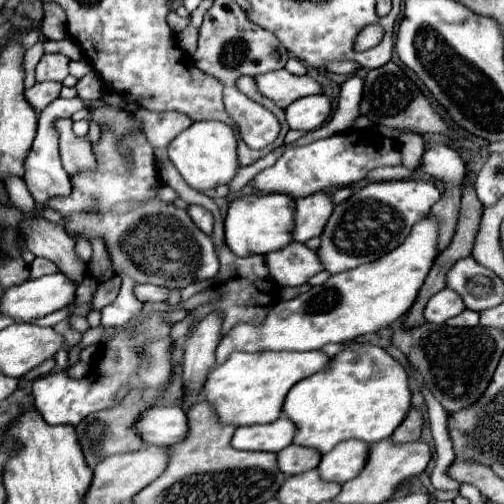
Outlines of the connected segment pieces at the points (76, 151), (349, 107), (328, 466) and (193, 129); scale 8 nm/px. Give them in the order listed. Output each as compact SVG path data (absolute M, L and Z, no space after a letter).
M60 119L54 123L54 127L60 133L60 155L64 169L70 175L94 171L96 169L96 157L92 153L92 145L88 139L76 137L72 133L72 119Z
M352 75L344 85L342 85L342 91L340 91L340 99L338 99L338 109L334 113L334 117L330 119L330 123L322 125L320 129L308 133L306 137L302 137L298 143L292 143L291 146L302 146L304 143L310 143L314 139L320 139L320 137L328 137L328 135L334 135L334 133L342 133L342 131L348 131L354 123L354 119L360 115L360 99L362 99L362 85L364 81L356 75Z
M350 439L338 443L330 453L326 453L318 465L320 477L326 481L346 483L348 479L356 477L368 459L370 445L360 439Z
M196 121L186 131L182 131L170 145L168 155L174 167L180 171L184 181L196 191L226 185L236 175L240 163L236 155L234 129L220 121Z

